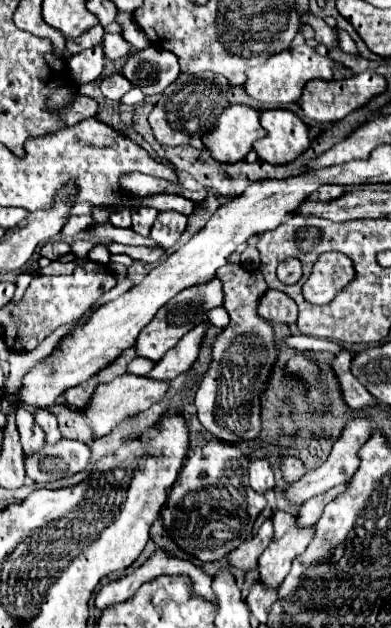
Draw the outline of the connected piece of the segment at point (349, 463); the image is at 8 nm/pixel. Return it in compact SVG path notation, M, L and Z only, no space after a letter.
M358 416L358 418L350 418L346 422L346 426L342 428L342 434L336 438L334 446L332 446L332 452L330 456L324 460L322 466L318 466L316 470L304 474L298 482L294 482L292 486L288 486L286 490L286 496L290 498L292 504L304 504L308 498L312 496L318 496L326 490L330 490L332 486L338 486L338 484L344 484L344 482L350 482L352 474L356 474L358 466L360 466L360 446L368 440L370 436L370 430L372 430L372 420L368 416Z

